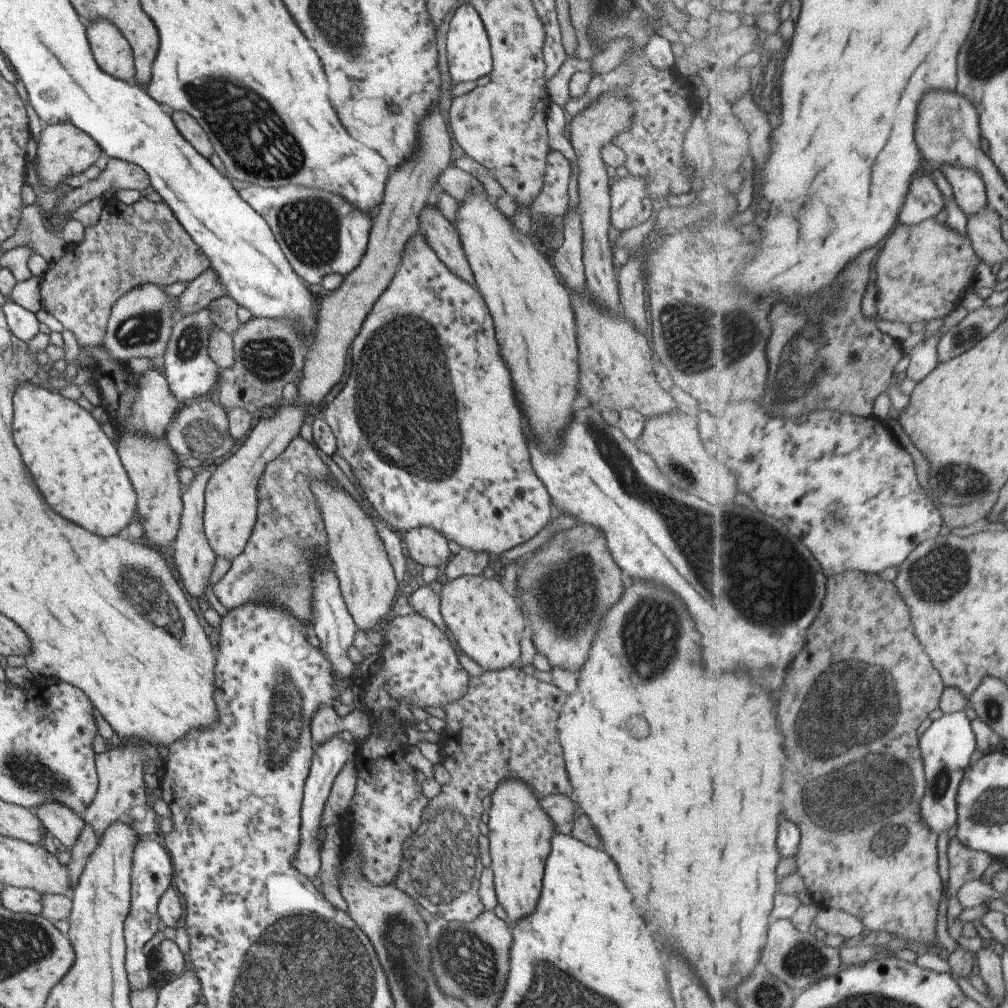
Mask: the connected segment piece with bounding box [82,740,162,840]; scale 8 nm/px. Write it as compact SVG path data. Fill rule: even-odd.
M126 740L120 744L121 747L116 749L109 747L106 752L96 754L95 764L98 778L98 790L96 798L92 800L92 804L88 806L82 818L84 822L86 822L92 830L94 830L94 836L96 836L98 840L100 840L102 832L104 832L106 828L110 828L110 824L114 824L116 820L120 820L120 822L128 824L134 832L138 832L138 836L154 835L154 830L157 826L156 812L154 811L153 806L148 804L142 776L144 776L144 764L146 764L146 762L156 760L156 758L162 759L162 757L160 757L160 752L158 752L158 746L148 744L148 742L144 742L144 744L126 744L126 746L124 746L123 743L125 742Z

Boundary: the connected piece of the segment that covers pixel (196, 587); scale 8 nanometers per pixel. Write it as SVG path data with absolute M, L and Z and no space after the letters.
M203 465L195 469L193 481L187 487L184 486L182 494L183 512L175 539L176 542L174 542L174 562L176 563L176 568L180 573L182 582L184 582L186 592L197 601L204 596L206 588L210 585L210 574L212 574L217 559L208 544L203 526L205 491L211 474L210 471L202 467Z

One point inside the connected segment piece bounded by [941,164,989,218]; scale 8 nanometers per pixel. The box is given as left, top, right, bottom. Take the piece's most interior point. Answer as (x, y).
(970, 188)

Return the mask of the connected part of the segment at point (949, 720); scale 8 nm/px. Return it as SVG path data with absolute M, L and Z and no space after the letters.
M964 711L944 715L940 720L934 721L921 736L921 748L928 778L928 788L925 800L922 802L922 814L924 814L926 824L930 824L930 828L936 834L944 834L958 825L962 782L972 766L974 752L979 750L973 721L966 716Z

